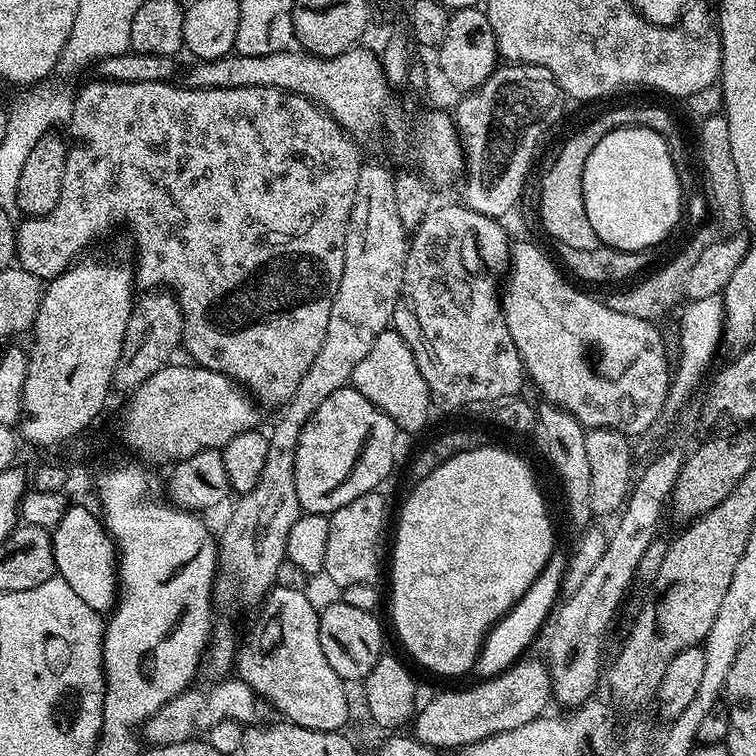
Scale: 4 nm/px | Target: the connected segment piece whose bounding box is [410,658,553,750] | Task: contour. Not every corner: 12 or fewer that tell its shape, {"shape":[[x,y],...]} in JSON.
{"shape":[[543,659],[440,692],[410,724],[416,743],[459,750],[543,717]]}

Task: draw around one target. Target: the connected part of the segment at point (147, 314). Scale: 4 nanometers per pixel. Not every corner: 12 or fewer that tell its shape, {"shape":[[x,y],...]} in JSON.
{"shape":[[176,297],[132,305],[113,389],[131,393],[167,368],[182,344]]}

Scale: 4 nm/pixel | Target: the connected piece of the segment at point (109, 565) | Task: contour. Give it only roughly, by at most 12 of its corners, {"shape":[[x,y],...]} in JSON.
{"shape":[[73,503],[51,533],[59,579],[101,614],[118,599],[116,541]]}

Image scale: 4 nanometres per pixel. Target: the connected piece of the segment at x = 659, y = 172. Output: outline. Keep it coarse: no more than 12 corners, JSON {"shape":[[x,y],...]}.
{"shape":[[654,130],[606,134],[586,159],[601,245],[652,250],[678,228],[679,176]]}

